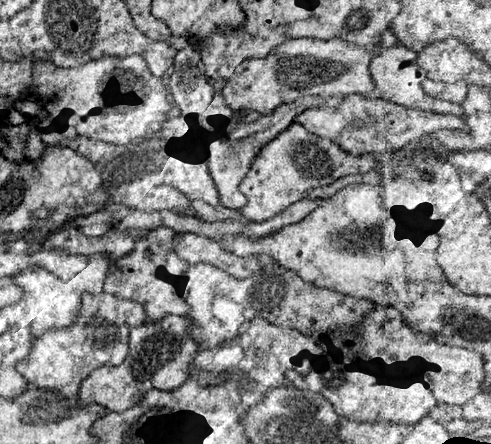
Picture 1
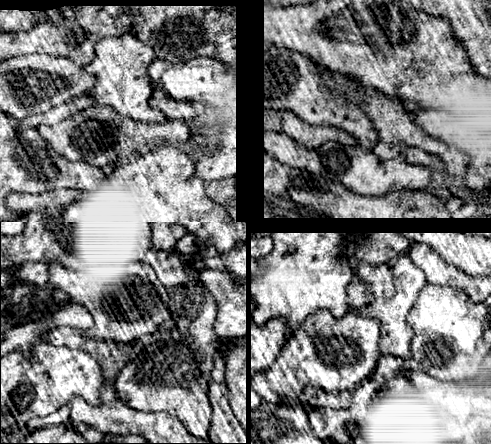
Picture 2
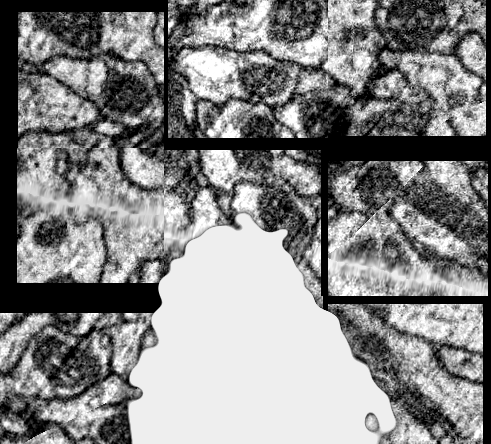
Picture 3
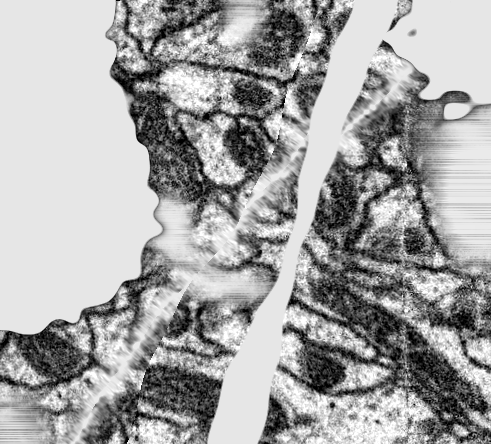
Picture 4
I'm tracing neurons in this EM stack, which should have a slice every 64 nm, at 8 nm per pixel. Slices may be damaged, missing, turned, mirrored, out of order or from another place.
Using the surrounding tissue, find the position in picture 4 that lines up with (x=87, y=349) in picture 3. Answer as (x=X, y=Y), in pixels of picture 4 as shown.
(x=74, y=338)

